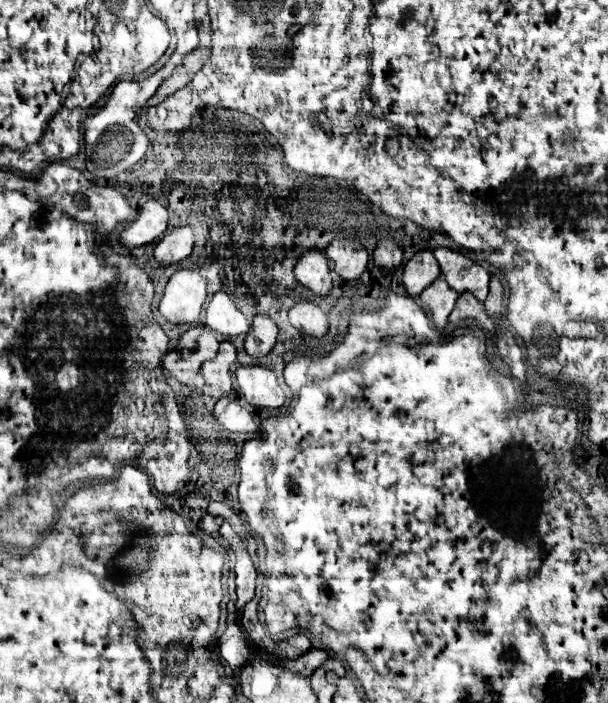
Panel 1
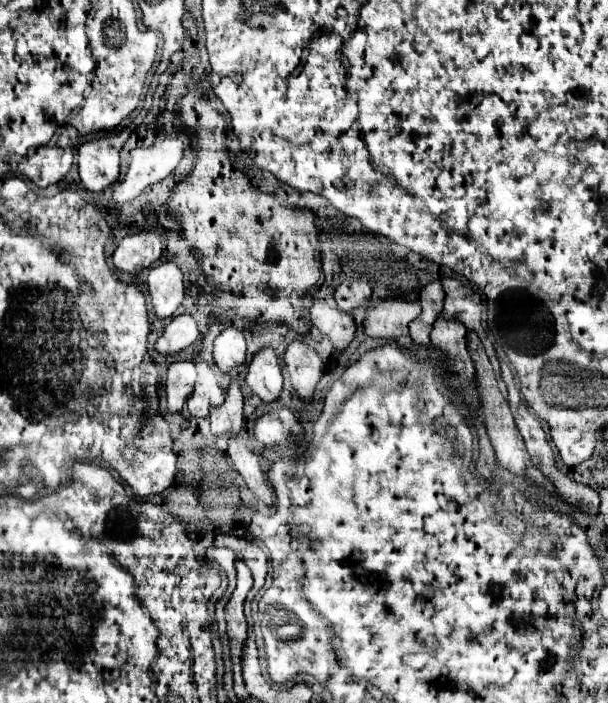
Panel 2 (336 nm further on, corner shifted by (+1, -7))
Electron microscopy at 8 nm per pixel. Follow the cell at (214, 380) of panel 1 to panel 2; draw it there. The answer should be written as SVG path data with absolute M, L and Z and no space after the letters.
M231 384L225 402L217 408L211 408L211 434L237 434L243 428L243 394L237 384Z

